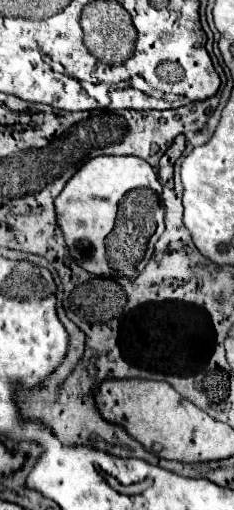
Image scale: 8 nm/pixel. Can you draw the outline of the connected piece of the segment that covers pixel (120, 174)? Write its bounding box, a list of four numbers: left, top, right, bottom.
[55,156,165,280]

